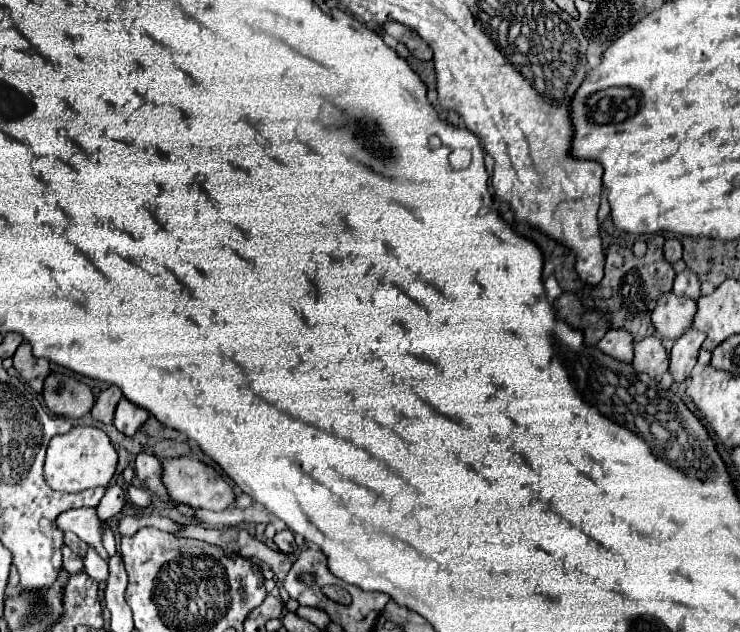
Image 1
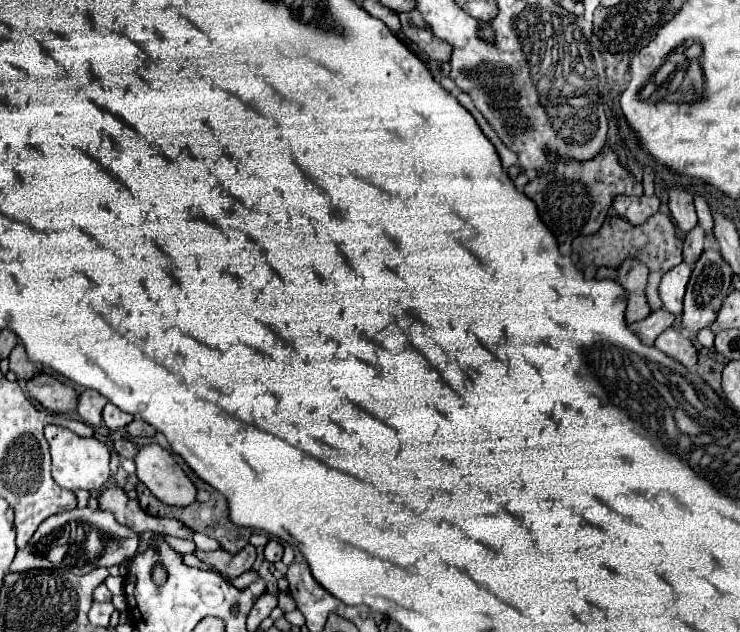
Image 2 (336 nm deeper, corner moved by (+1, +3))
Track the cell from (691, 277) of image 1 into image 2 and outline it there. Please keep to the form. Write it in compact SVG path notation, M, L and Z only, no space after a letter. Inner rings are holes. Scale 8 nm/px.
M696 225L684 237L684 261L688 265L694 265L702 253L702 249L704 249L704 229L700 225Z

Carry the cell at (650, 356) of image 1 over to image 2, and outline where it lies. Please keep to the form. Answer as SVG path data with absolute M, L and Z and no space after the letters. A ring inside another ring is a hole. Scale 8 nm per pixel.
M666 329L656 339L656 347L664 353L670 353L670 357L678 359L688 369L694 369L698 363L698 349L694 341L676 329Z

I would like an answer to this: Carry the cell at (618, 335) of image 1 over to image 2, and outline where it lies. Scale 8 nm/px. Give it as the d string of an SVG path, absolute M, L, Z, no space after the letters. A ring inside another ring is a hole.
M658 309L654 313L650 313L644 321L632 323L630 329L640 337L640 341L644 341L646 345L654 345L656 337L660 333L664 333L668 327L672 327L672 323L676 321L676 317L664 309Z

